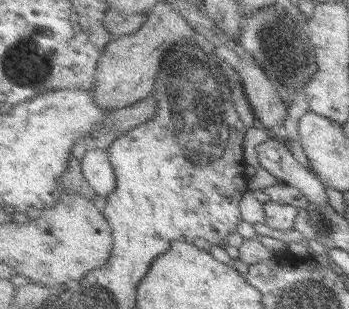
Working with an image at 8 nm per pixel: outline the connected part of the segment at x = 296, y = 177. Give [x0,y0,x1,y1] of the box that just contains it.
[257,139,329,205]

